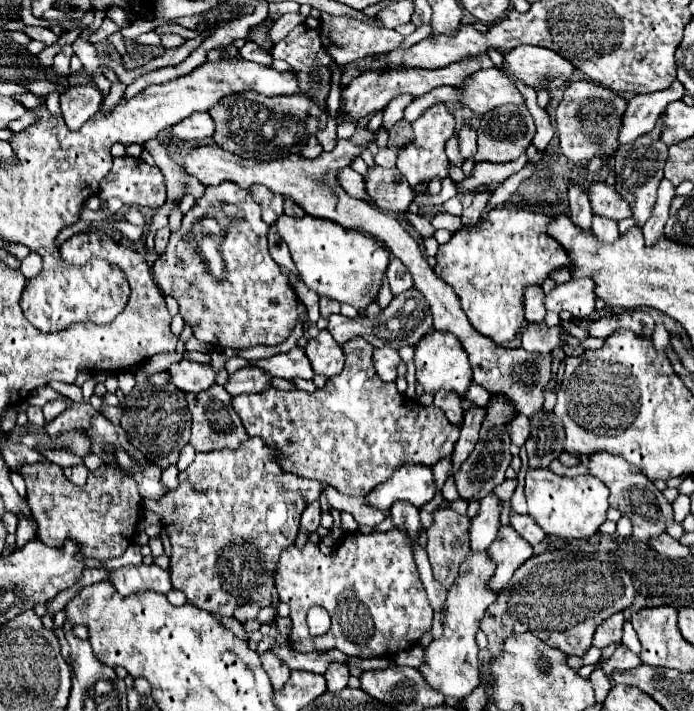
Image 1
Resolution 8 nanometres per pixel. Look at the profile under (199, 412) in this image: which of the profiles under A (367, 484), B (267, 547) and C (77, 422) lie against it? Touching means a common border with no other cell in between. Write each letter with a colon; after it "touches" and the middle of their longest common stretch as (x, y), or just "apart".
A: touches (239, 417)
B: touches (223, 448)
C: apart

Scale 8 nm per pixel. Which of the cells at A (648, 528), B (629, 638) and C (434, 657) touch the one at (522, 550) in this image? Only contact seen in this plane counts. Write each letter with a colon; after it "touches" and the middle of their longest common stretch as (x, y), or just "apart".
A: apart
B: apart
C: touches (493, 572)

